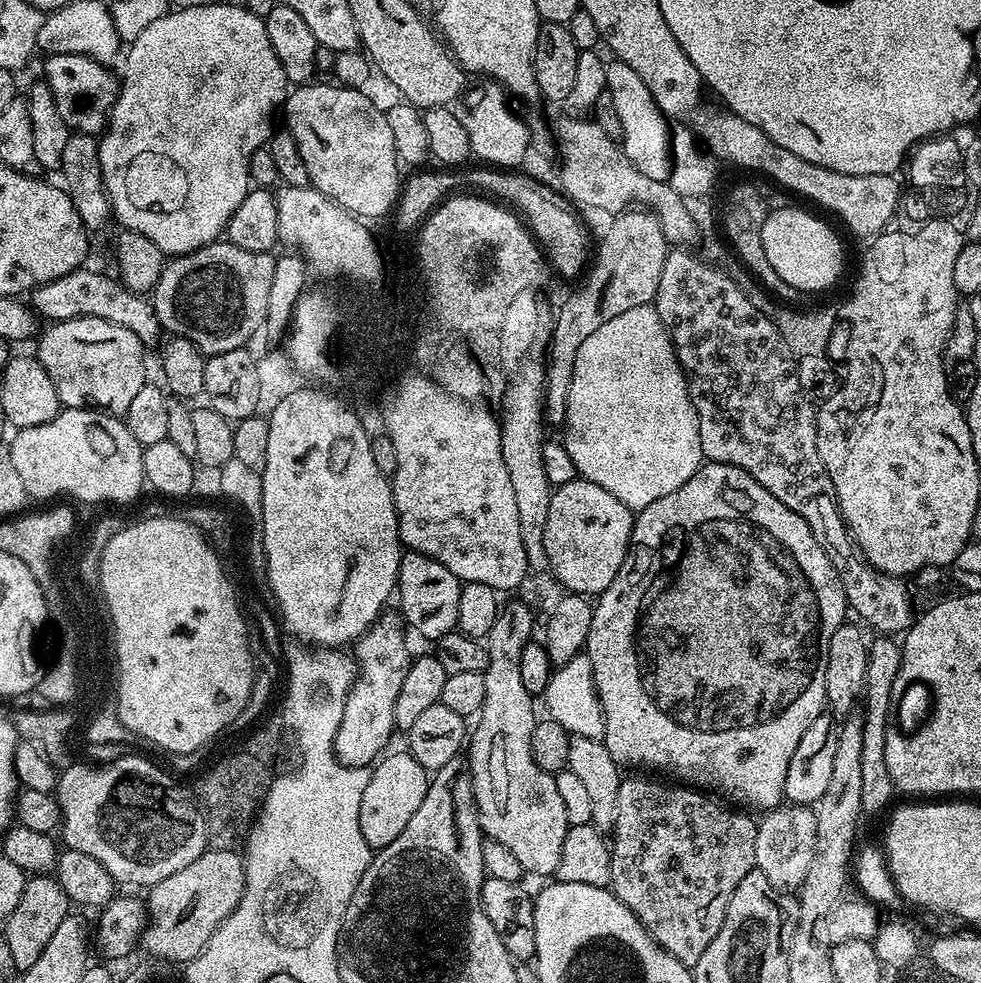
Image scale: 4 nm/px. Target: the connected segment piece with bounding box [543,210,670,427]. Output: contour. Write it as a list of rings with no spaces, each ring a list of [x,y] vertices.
[[[625,210],[613,220],[616,221],[605,230],[600,245],[597,248],[595,245],[594,255],[579,281],[581,284],[561,304],[554,322],[543,371],[544,420],[549,427],[564,423],[574,360],[586,338],[590,338],[603,323],[626,310],[651,305],[656,298],[658,278],[662,278],[662,266],[670,251],[658,218],[647,210]]]

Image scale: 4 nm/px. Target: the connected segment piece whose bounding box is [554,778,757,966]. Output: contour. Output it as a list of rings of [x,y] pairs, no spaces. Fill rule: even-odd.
[[[621,779],[618,786],[616,813],[610,829],[612,852],[608,849],[607,842],[604,841],[605,833],[597,828],[595,824],[573,824],[569,827],[566,834],[566,842],[562,842],[562,858],[558,858],[558,866],[554,876],[556,880],[561,880],[562,882],[582,882],[582,886],[608,888],[610,885],[611,892],[639,918],[642,926],[655,938],[657,944],[661,944],[667,952],[674,954],[674,958],[678,958],[678,962],[694,966],[698,962],[698,958],[702,958],[702,953],[705,952],[706,946],[710,946],[710,942],[714,942],[714,934],[718,934],[718,930],[722,930],[722,922],[726,918],[726,906],[730,906],[730,898],[734,894],[734,890],[738,890],[738,882],[742,882],[742,878],[746,878],[746,874],[750,874],[756,868],[754,838],[756,837],[757,821],[755,819],[751,820],[748,817],[751,815],[747,811],[737,810],[732,806],[725,806],[719,799],[713,798],[711,795],[705,794],[703,791],[691,786],[672,787],[676,788],[667,788],[664,784],[655,784],[652,780]]]

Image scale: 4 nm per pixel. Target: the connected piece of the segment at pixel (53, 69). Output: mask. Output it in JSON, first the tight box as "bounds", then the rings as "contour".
{"bounds":[43,53,118,136],"contour":[[[58,53],[49,55],[47,59],[43,79],[52,89],[56,105],[68,129],[87,136],[103,133],[108,123],[108,114],[115,106],[118,95],[118,76],[116,80],[113,69],[82,53]]]}

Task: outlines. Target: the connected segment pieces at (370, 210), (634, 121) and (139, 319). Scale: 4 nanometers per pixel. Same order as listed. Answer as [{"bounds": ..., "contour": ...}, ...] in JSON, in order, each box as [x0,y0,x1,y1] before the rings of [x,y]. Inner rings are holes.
[{"bounds":[282,82,402,218],"contour":[[[336,82],[316,83],[299,85],[282,105],[282,116],[284,112],[285,118],[288,119],[286,130],[292,135],[294,142],[298,142],[302,162],[306,162],[309,185],[333,200],[337,208],[343,208],[357,218],[386,215],[391,208],[393,211],[402,191],[402,168],[396,159],[394,138],[390,135],[390,122],[385,109],[380,109],[367,96],[367,91],[345,88]]]},{"bounds":[605,58,672,182],"contour":[[[614,58],[605,68],[608,99],[610,98],[612,108],[616,111],[622,132],[621,148],[646,178],[666,182],[672,166],[671,129],[667,116],[654,102],[654,96],[642,78],[630,66]]]},{"bounds":[30,266,162,346],"contour":[[[81,266],[61,280],[32,289],[30,307],[37,317],[44,319],[45,316],[48,322],[81,319],[84,316],[102,318],[106,322],[114,322],[114,326],[126,326],[126,330],[133,332],[143,344],[152,346],[162,329],[156,320],[151,299],[138,292],[129,292],[119,279],[112,277],[111,280],[100,272],[87,272],[86,269]]]}]

